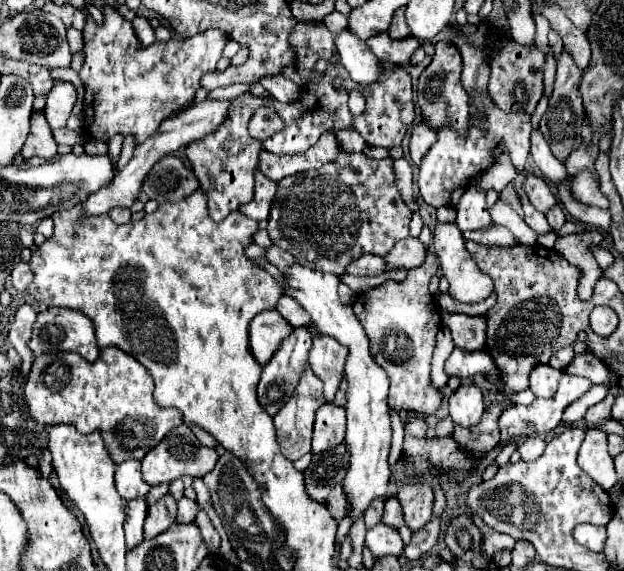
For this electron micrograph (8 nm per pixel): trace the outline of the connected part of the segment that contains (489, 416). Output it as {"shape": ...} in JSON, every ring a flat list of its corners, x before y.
{"shape":[[503,400,501,404,499,402,493,402,481,416,479,424,471,426,471,428,463,428,463,426,455,426,453,430,453,438,463,446,467,448,469,452,475,452,475,454,487,454,491,452,497,444,499,444,499,426,497,426,497,420,499,416,503,414,503,410,511,408,513,402,511,400]]}

